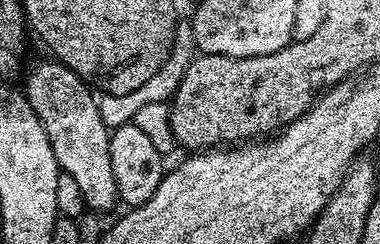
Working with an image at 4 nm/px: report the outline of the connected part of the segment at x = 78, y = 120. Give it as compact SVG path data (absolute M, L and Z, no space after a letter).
M57 59L38 61L26 77L26 101L40 119L48 135L48 143L56 155L61 172L72 175L84 195L87 210L103 211L119 204L116 179L112 175L110 134L101 119L98 102L91 86Z

